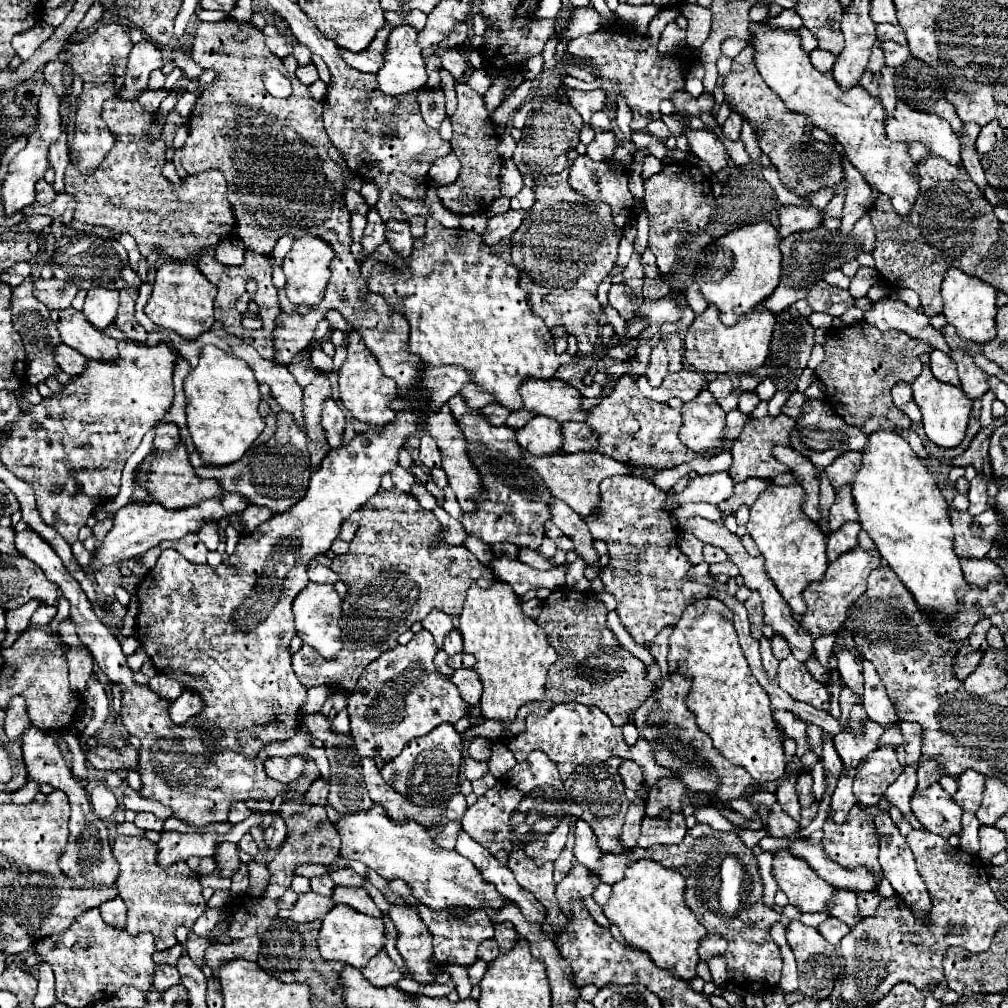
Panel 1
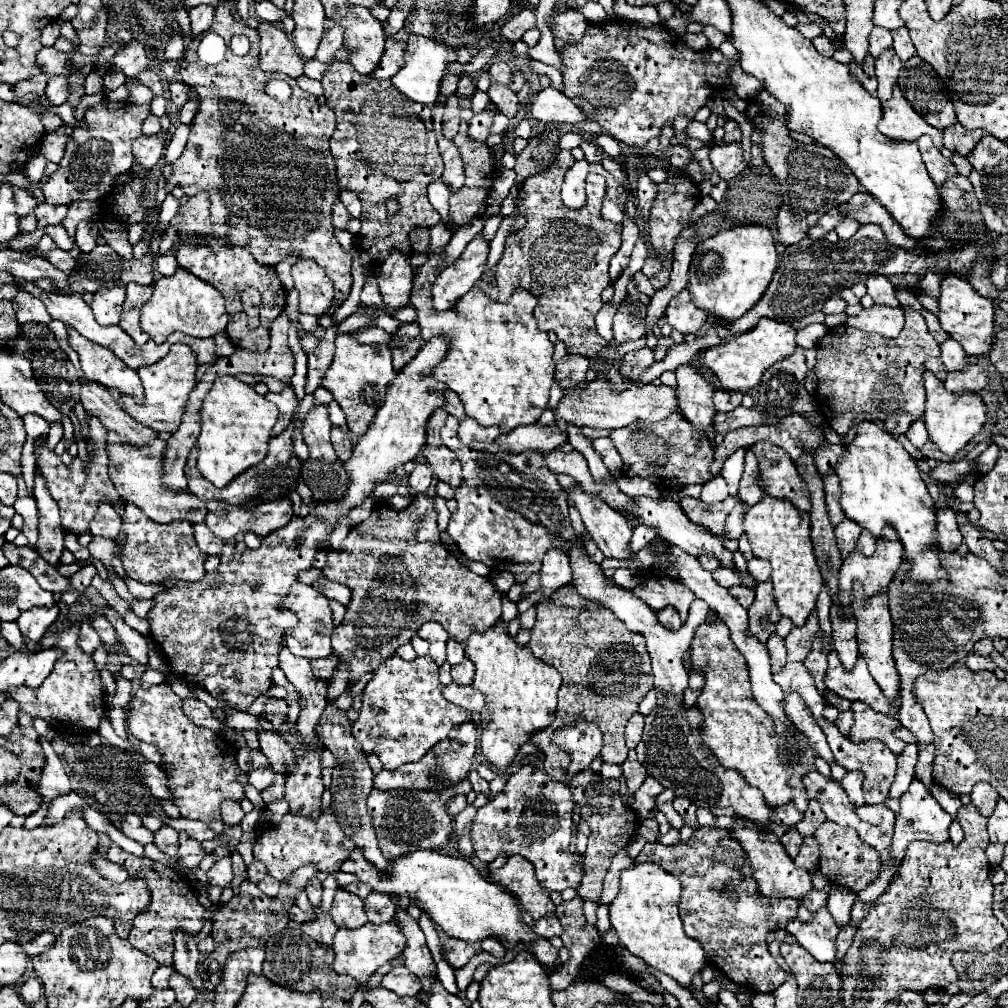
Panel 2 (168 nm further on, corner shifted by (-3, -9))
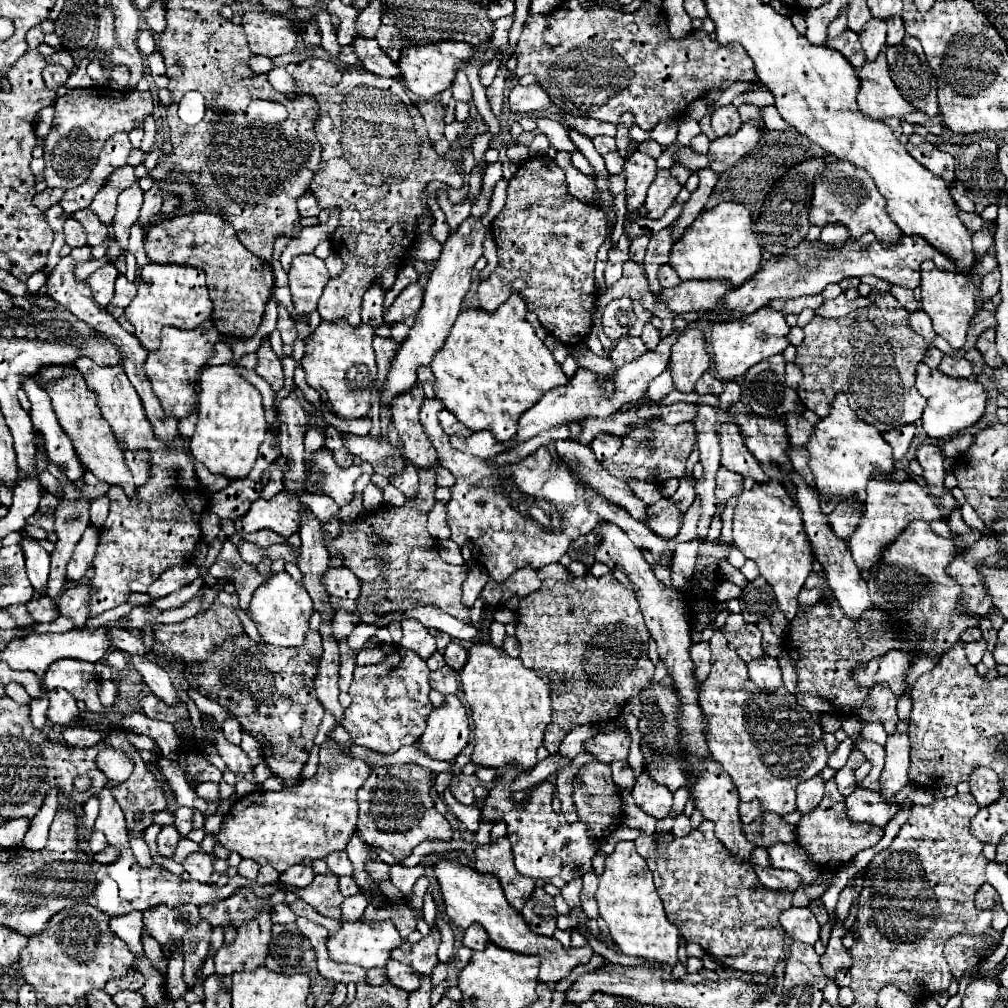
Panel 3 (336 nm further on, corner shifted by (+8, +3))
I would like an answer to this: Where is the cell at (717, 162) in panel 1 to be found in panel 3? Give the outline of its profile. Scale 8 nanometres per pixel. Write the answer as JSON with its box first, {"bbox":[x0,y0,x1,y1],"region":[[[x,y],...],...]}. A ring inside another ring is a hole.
{"bbox":[709,122,765,172],"region":[[[759,122],[743,124],[735,134],[727,134],[715,138],[709,146],[709,168],[713,172],[725,172],[731,168],[741,156],[745,156],[763,136],[765,128],[759,128]]]}

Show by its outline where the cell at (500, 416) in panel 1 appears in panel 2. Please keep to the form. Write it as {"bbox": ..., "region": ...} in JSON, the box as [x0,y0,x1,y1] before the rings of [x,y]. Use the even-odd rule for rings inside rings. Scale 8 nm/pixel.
{"bbox":[456,418,500,444],"region":[[[464,418],[464,420],[460,420],[460,426],[458,426],[456,434],[458,434],[460,442],[472,444],[472,442],[494,442],[500,432],[498,432],[496,426],[484,428],[478,422],[474,422],[472,418]]]}

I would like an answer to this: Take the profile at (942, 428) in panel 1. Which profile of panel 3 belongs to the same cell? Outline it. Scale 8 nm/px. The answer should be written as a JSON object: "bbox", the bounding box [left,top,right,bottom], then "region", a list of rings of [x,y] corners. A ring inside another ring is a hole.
{"bbox":[915,362,987,440],"region":[[[921,362],[917,366],[917,384],[915,386],[921,392],[921,396],[927,400],[921,422],[923,422],[923,430],[933,440],[949,438],[949,436],[957,434],[959,430],[973,426],[983,416],[987,394],[985,394],[985,388],[979,382],[949,378],[943,372],[933,370],[933,368],[929,368],[927,364]]]}

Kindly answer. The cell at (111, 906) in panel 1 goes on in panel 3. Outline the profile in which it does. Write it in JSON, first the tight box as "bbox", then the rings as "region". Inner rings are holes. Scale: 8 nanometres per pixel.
{"bbox":[109,912,143,956],"region":[[[133,912],[133,914],[125,914],[121,918],[111,918],[109,920],[111,930],[123,938],[123,942],[127,942],[127,946],[133,950],[135,956],[143,954],[143,944],[141,944],[141,926],[143,926],[143,914],[141,912]]]}

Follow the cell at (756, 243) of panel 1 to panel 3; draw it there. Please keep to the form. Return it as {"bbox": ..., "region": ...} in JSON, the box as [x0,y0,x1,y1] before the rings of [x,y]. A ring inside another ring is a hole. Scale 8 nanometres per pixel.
{"bbox":[671,202,763,288],"region":[[[723,202],[713,210],[701,212],[685,234],[671,248],[671,266],[681,280],[723,280],[733,288],[747,282],[763,260],[763,248],[751,230],[751,214],[745,206]]]}

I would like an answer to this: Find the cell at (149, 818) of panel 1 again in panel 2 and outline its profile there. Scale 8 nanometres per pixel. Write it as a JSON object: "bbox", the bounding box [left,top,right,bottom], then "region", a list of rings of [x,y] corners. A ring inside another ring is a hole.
{"bbox":[154,826,178,856],"region":[[[162,826],[156,834],[154,834],[154,844],[168,856],[174,856],[178,852],[178,832],[170,826]]]}

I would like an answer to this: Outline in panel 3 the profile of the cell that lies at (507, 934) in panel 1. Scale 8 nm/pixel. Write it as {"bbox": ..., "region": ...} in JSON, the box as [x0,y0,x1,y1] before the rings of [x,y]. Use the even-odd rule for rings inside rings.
{"bbox":[463,924,489,950],"region":[[[471,924],[471,926],[465,930],[463,944],[465,944],[467,948],[471,948],[471,950],[485,950],[485,946],[489,944],[489,936],[485,934],[483,926]]]}

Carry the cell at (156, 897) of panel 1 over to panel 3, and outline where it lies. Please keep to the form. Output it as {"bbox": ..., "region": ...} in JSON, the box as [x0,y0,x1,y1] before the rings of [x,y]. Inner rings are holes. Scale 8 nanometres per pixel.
{"bbox":[89,830,107,854],"region":[[[93,830],[93,834],[89,836],[89,848],[91,848],[91,852],[93,852],[93,854],[95,854],[95,852],[101,852],[105,846],[107,846],[107,838],[105,838],[105,834]]]}

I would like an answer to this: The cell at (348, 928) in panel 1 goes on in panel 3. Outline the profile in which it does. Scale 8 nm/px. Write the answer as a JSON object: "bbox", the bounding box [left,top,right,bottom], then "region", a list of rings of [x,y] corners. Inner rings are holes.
{"bbox":[327,920,401,970],"region":[[[355,920],[355,922],[341,922],[337,934],[327,938],[329,956],[335,962],[347,962],[361,966],[365,970],[375,966],[385,966],[389,960],[389,954],[393,948],[401,946],[401,936],[391,920],[383,922],[367,922],[367,920]]]}

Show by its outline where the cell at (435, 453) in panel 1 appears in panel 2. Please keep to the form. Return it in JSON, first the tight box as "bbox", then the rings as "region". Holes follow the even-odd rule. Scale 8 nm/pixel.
{"bbox":[408,464,432,494],"region":[[[416,464],[416,468],[412,470],[412,474],[408,476],[408,486],[416,492],[422,494],[430,488],[432,484],[432,470],[428,464]]]}

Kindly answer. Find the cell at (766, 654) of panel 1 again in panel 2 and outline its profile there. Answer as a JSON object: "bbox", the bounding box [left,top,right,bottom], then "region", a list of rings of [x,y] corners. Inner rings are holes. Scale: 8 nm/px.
{"bbox":[766,634,786,672],"region":[[[772,634],[766,642],[770,658],[772,658],[772,672],[780,672],[786,664],[786,648],[784,648],[784,640],[778,634]]]}

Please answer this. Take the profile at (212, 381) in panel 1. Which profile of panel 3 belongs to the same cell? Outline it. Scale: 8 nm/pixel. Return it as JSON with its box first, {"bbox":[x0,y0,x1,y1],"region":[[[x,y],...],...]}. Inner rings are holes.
{"bbox":[191,364,267,480],"region":[[[231,364],[207,366],[199,376],[199,384],[199,422],[191,438],[191,454],[213,474],[223,474],[231,480],[243,478],[253,468],[267,432],[261,394]]]}

